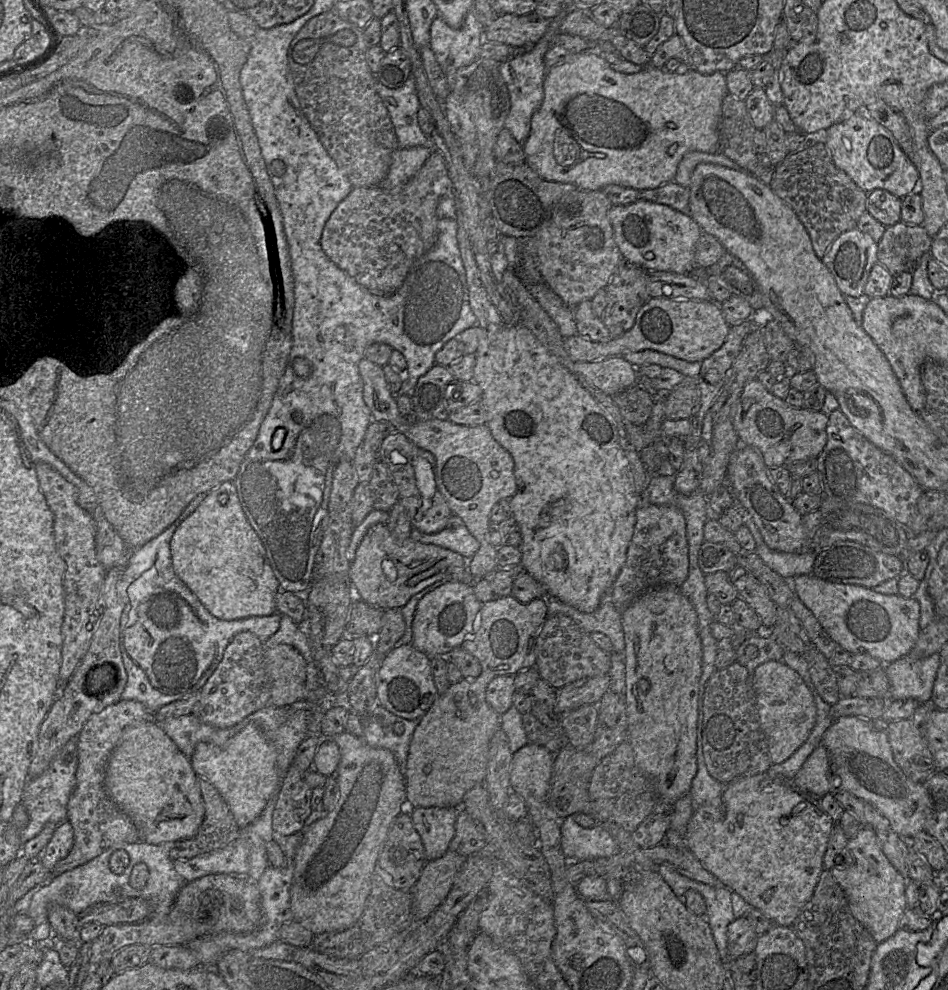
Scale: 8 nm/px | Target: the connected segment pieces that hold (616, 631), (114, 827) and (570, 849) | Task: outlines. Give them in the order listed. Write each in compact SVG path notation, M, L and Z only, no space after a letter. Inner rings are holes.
M611 589L601 598L598 608L591 613L584 613L554 596L546 596L548 616L563 614L570 617L586 633L603 633L612 643L615 653L625 651L624 632L621 614L613 604Z
M120 700L93 714L78 734L78 766L76 786L68 802L67 821L74 833L74 845L69 854L50 871L50 878L83 865L119 843L140 842L139 832L132 820L122 812L106 787L107 766L123 731L133 723L155 722L155 713L134 700Z
M573 816L562 822L561 847L567 866L583 860L606 858L619 851L618 844L606 828L600 824L584 828Z

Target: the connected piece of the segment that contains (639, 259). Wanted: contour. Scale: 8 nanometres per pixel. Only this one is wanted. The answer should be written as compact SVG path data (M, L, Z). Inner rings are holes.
M638 200L628 205L614 205L609 211L609 219L614 231L615 242L623 256L644 270L689 274L695 267L695 251L702 229L690 215L664 204L648 200Z

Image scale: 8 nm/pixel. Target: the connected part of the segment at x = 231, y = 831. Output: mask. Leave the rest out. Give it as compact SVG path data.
M201 777L197 778L197 782L204 803L205 816L193 838L175 842L168 854L171 860L190 859L224 848L239 836L239 828L218 791Z

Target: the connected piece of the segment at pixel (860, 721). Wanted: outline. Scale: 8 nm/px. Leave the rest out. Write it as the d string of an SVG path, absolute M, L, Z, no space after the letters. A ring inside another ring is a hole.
M862 717L834 720L793 781L801 790L816 797L841 791L851 793L874 806L904 839L911 839L924 830L932 809L932 800L924 784L911 780L895 762L886 725ZM835 776L842 779L839 787L834 786Z

